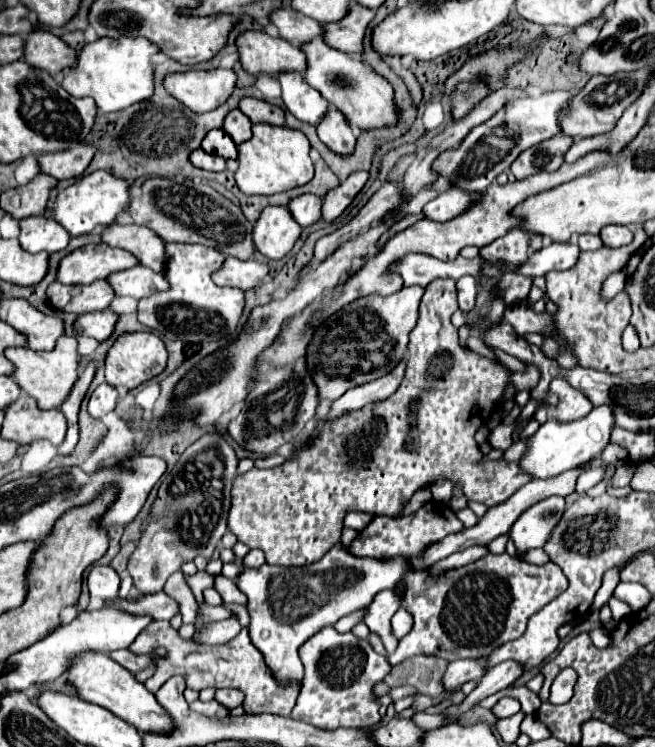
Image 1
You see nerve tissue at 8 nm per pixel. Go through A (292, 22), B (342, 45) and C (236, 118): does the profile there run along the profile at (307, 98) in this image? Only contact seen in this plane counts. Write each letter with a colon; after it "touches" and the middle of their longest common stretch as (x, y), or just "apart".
A: apart
B: apart
C: apart

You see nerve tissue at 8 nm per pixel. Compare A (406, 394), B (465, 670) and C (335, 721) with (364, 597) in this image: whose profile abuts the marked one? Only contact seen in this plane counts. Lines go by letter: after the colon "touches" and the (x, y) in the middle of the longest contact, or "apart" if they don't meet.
A: touches (303, 565)
B: apart
C: touches (300, 656)

